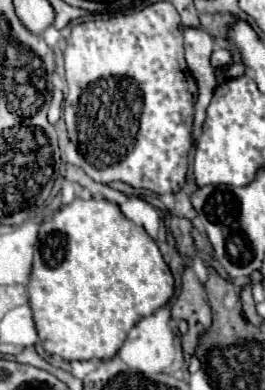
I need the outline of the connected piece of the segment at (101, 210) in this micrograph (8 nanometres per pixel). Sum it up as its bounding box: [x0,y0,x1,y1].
[28,199,174,361]

